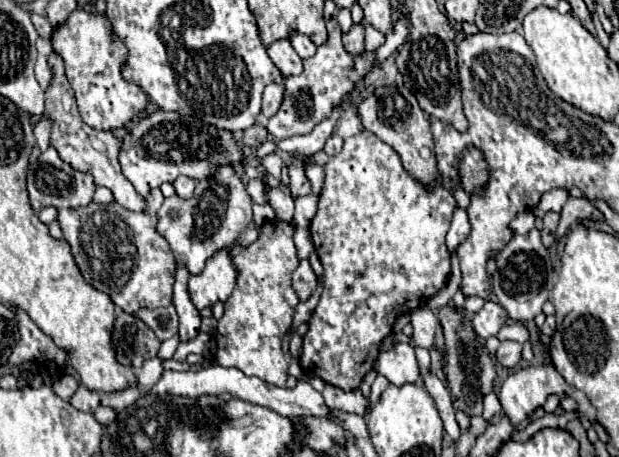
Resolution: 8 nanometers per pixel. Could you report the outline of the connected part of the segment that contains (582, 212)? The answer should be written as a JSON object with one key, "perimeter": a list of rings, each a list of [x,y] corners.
{"perimeter":[[[569,198],[561,210],[561,222],[555,238],[561,240],[567,234],[571,224],[577,224],[583,220],[603,220],[603,214],[585,198]]]}

